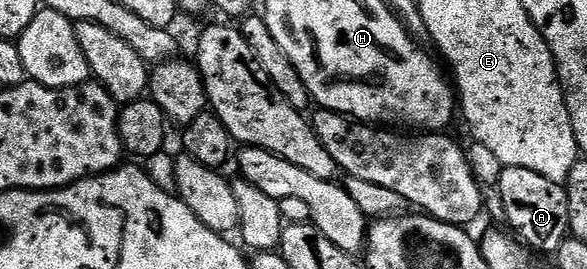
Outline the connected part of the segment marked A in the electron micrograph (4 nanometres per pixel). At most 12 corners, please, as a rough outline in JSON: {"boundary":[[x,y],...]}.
{"boundary":[[505,167],[498,194],[515,238],[555,253],[569,238],[568,193]]}

